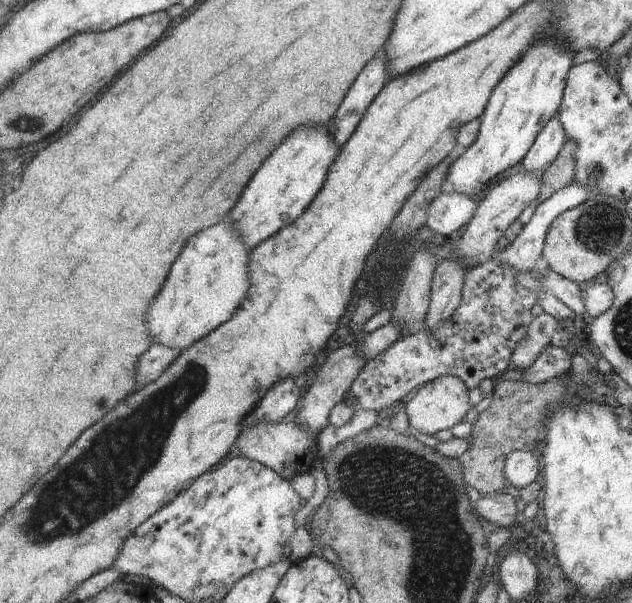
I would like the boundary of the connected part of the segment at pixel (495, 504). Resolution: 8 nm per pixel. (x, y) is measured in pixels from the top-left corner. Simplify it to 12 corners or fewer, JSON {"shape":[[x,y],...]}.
{"shape":[[509,494],[481,495],[472,502],[483,518],[510,529],[522,505]]}

